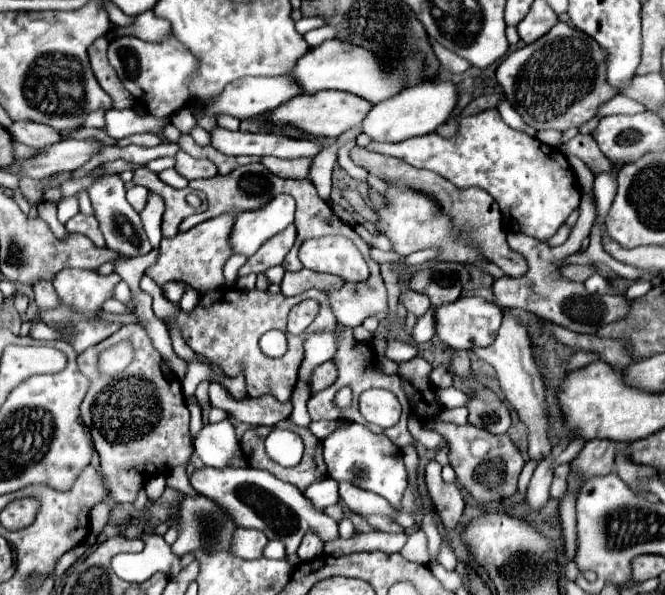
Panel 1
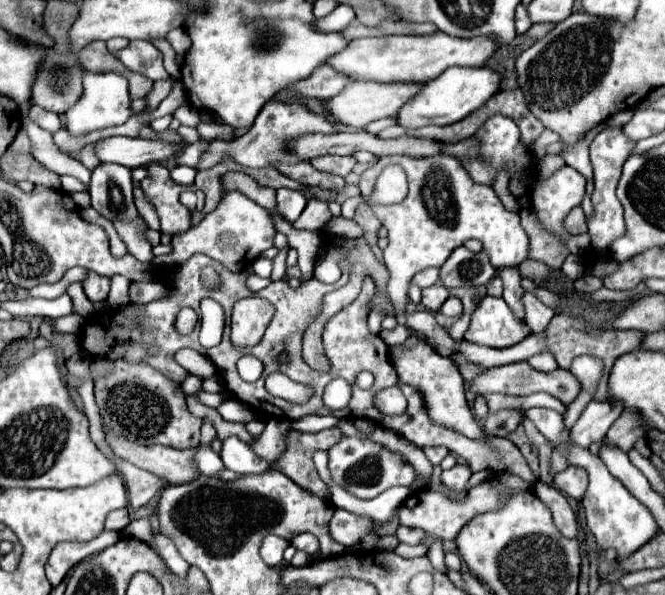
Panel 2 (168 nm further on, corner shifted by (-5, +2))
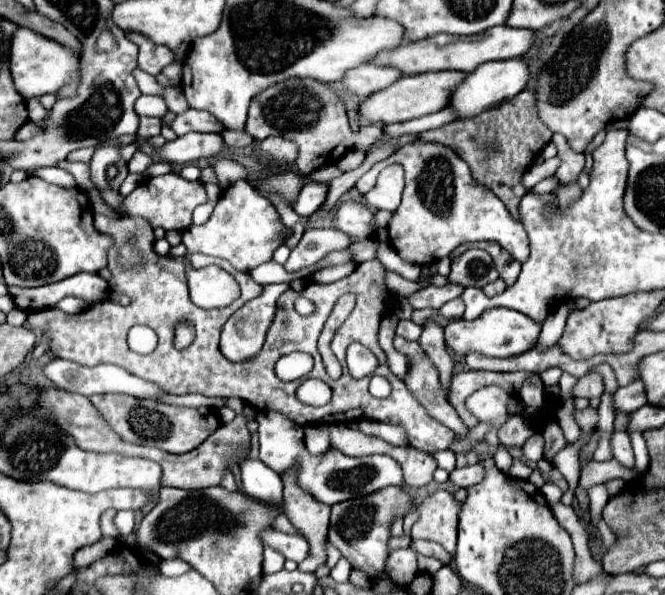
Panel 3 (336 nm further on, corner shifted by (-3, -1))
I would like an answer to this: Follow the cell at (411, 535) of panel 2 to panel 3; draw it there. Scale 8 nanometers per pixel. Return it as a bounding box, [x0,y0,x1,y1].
[413,540,451,564]

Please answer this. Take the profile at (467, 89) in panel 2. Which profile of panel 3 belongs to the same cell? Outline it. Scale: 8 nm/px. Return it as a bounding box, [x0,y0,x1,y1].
[447,58,529,120]

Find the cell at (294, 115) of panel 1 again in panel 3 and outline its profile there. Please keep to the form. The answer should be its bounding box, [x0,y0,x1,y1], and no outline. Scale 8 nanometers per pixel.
[359,72,465,124]

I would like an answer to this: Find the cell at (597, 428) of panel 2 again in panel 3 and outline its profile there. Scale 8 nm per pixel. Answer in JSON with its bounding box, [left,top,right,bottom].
[613,382,645,412]

